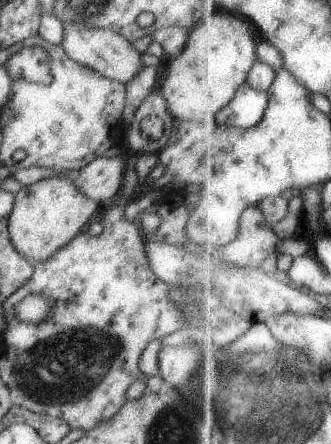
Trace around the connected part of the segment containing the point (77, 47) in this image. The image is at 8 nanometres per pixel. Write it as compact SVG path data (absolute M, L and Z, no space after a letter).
M66 23L63 26L64 39L62 39L61 46L72 61L76 61L84 67L90 67L92 71L100 73L102 77L125 84L142 71L142 67L144 67L144 63L140 61L142 54L134 48L131 41L116 31L94 29L94 27L74 27L72 23Z

